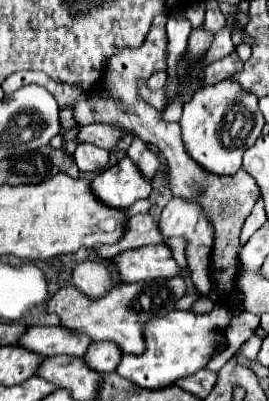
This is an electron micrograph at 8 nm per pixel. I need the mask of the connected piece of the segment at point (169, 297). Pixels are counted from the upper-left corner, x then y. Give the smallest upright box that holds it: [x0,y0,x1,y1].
[47,277,187,355]

